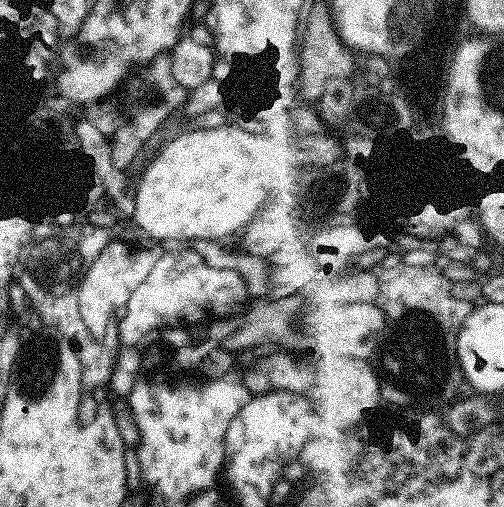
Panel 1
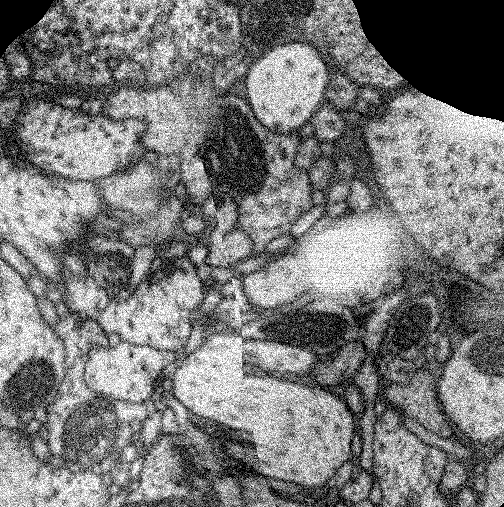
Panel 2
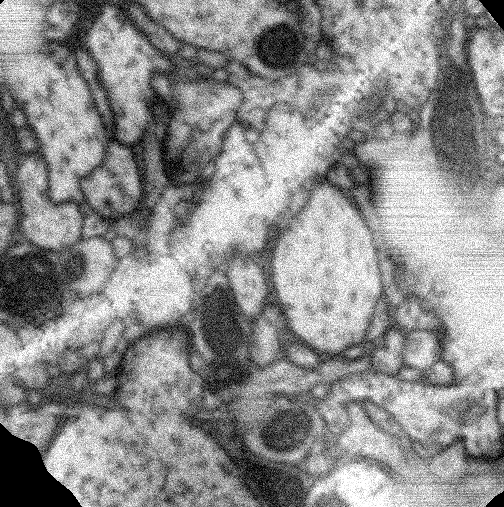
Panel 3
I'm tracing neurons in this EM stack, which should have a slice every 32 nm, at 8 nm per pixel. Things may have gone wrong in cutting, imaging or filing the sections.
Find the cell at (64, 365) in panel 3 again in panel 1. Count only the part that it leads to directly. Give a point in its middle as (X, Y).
(460, 271)

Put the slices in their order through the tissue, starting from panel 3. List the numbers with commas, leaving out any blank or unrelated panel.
3, 2, 1

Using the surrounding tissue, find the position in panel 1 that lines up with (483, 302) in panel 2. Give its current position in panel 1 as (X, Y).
(435, 72)

